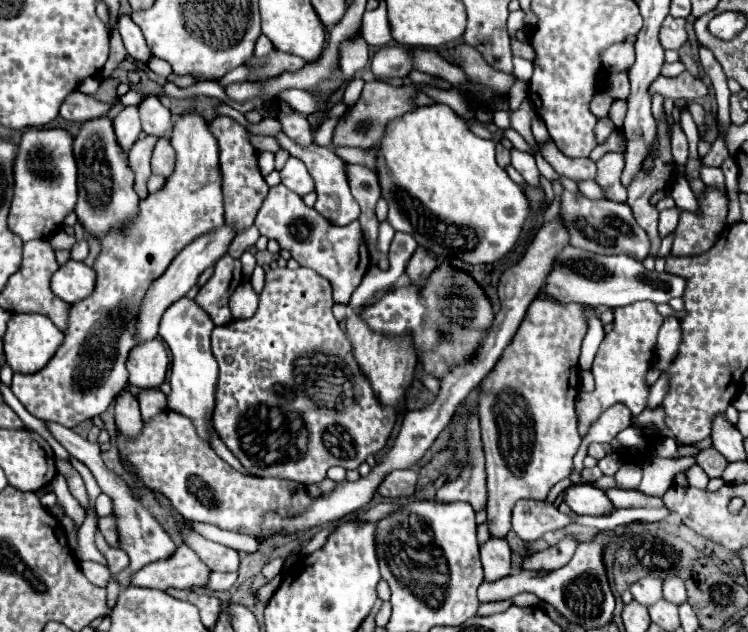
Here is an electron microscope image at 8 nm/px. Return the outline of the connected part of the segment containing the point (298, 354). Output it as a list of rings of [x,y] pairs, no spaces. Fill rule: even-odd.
[[[274,268],[266,270],[264,288],[260,292],[260,306],[258,312],[248,320],[232,320],[224,326],[218,326],[212,330],[212,352],[220,364],[220,402],[214,412],[214,426],[222,442],[232,450],[232,454],[242,462],[242,466],[254,474],[254,476],[274,476],[284,480],[294,480],[298,484],[318,484],[326,478],[326,472],[332,466],[342,466],[346,470],[358,468],[368,454],[376,454],[384,448],[394,424],[396,424],[396,408],[384,406],[378,402],[378,398],[372,392],[370,380],[364,376],[360,366],[356,364],[352,356],[352,344],[348,336],[338,326],[334,314],[332,314],[332,288],[326,278],[320,278],[320,274],[312,272],[310,268]]]

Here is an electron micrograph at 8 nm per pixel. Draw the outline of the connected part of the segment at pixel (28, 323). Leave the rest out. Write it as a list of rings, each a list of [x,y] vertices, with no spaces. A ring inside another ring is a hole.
[[[12,314],[10,320],[8,320],[6,336],[2,340],[4,340],[4,354],[6,354],[8,366],[14,372],[32,374],[32,372],[38,372],[40,368],[44,368],[48,364],[48,360],[60,348],[64,334],[52,324],[52,320],[48,316],[42,316],[42,314]]]

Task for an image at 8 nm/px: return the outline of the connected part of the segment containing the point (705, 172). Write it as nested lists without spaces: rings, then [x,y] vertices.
[[[700,160],[700,178],[706,186],[724,186],[724,174],[720,168],[712,168],[712,166],[706,166],[702,160]]]

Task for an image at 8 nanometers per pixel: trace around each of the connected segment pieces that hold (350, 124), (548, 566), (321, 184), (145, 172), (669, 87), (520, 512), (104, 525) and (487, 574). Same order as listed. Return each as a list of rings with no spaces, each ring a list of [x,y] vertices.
[[[380,80],[366,82],[364,90],[362,90],[362,96],[360,96],[358,104],[354,106],[354,110],[350,112],[350,116],[346,120],[338,120],[332,144],[334,146],[348,146],[348,148],[362,148],[362,150],[374,148],[378,144],[386,124],[392,118],[402,116],[408,110],[412,110],[412,94],[416,94],[416,90],[412,86],[394,88],[394,86],[390,86],[386,82],[380,82]]]
[[[566,536],[564,540],[560,540],[556,546],[534,552],[532,556],[526,556],[522,562],[522,570],[556,570],[560,566],[564,566],[570,558],[572,552],[576,550],[576,540],[572,536]]]
[[[278,132],[276,136],[276,142],[282,150],[286,150],[290,156],[302,160],[310,172],[310,176],[314,178],[316,182],[316,192],[318,192],[318,200],[314,204],[314,210],[320,212],[330,224],[336,224],[336,226],[346,226],[350,224],[352,220],[358,220],[358,206],[356,206],[356,200],[352,198],[350,194],[350,186],[348,186],[348,180],[346,180],[346,172],[344,172],[344,162],[334,154],[332,148],[324,148],[324,146],[318,146],[318,144],[310,144],[310,146],[298,146],[294,144],[286,134]]]
[[[146,136],[142,140],[138,140],[132,148],[130,148],[130,162],[132,162],[132,170],[136,174],[136,182],[134,182],[134,190],[140,198],[148,196],[148,190],[146,190],[146,180],[148,176],[152,174],[150,172],[150,154],[152,154],[152,148],[156,144],[156,138],[152,136]]]
[[[682,72],[676,78],[658,76],[658,80],[650,88],[650,94],[654,94],[654,92],[662,94],[664,98],[672,98],[672,100],[684,98],[684,100],[692,102],[692,100],[696,100],[700,96],[706,96],[708,94],[708,88],[698,78],[690,76],[688,72]]]
[[[518,500],[512,508],[512,530],[526,542],[534,542],[546,532],[564,528],[572,522],[574,514],[560,512],[550,502]]]
[[[112,516],[100,518],[98,520],[98,528],[100,528],[100,532],[104,534],[104,538],[106,538],[106,542],[110,546],[118,546],[118,540],[116,540],[116,518],[112,518]]]
[[[488,540],[480,546],[480,560],[484,568],[484,582],[496,582],[512,574],[510,546],[506,540]]]

